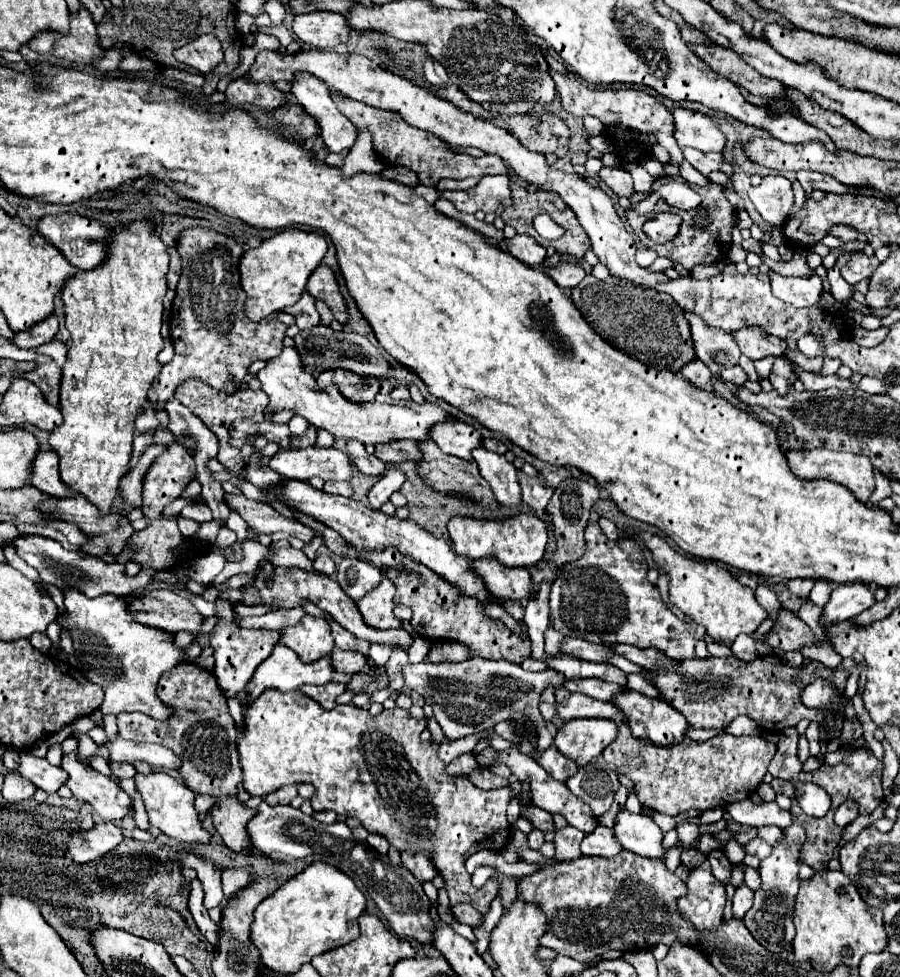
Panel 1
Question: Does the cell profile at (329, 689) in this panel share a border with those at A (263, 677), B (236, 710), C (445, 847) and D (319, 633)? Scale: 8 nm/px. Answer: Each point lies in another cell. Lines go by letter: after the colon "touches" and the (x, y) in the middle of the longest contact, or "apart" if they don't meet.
A: touches (316, 684)
B: apart
C: touches (316, 701)
D: apart

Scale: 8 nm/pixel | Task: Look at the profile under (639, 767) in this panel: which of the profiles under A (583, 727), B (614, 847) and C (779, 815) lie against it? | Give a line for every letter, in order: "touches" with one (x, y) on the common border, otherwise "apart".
A: touches (611, 741)
B: apart
C: touches (737, 801)

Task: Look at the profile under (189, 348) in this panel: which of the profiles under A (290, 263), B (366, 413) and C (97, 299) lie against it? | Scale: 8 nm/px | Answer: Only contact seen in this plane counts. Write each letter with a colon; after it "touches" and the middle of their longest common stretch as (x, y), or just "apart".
A: touches (246, 294)
B: touches (278, 354)
C: touches (152, 382)

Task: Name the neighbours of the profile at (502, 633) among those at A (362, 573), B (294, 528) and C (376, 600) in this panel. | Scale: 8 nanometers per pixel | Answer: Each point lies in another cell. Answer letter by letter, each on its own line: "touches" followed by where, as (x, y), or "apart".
A: touches (364, 559)
B: touches (306, 525)
C: touches (388, 576)

